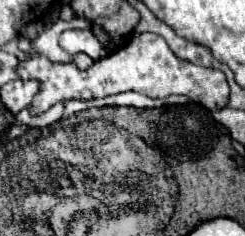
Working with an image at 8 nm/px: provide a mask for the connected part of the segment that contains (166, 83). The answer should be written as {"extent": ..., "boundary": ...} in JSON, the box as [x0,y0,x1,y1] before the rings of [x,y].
{"extent":[17,34,229,116],"boundary":[[[133,34],[131,40],[107,56],[93,62],[91,68],[79,70],[75,62],[51,62],[47,56],[41,54],[27,54],[21,64],[17,66],[17,76],[21,80],[37,80],[41,84],[39,94],[33,98],[29,112],[33,116],[47,112],[57,102],[67,100],[81,100],[83,90],[91,90],[93,98],[105,98],[109,94],[135,90],[149,98],[165,98],[169,94],[183,94],[191,100],[199,102],[207,110],[221,110],[229,100],[229,86],[225,74],[213,68],[199,68],[187,60],[177,58],[169,44],[155,34]]]}

